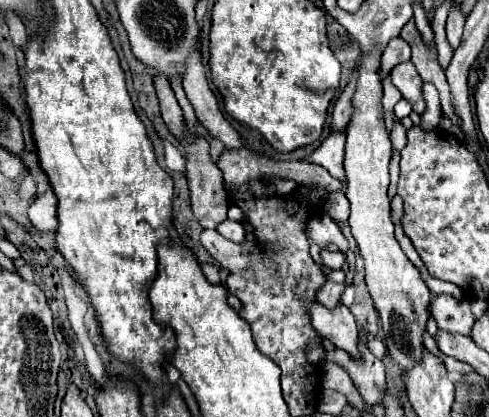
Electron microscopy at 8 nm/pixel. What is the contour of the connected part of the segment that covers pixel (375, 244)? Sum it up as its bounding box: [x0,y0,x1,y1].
[345,50,431,368]

